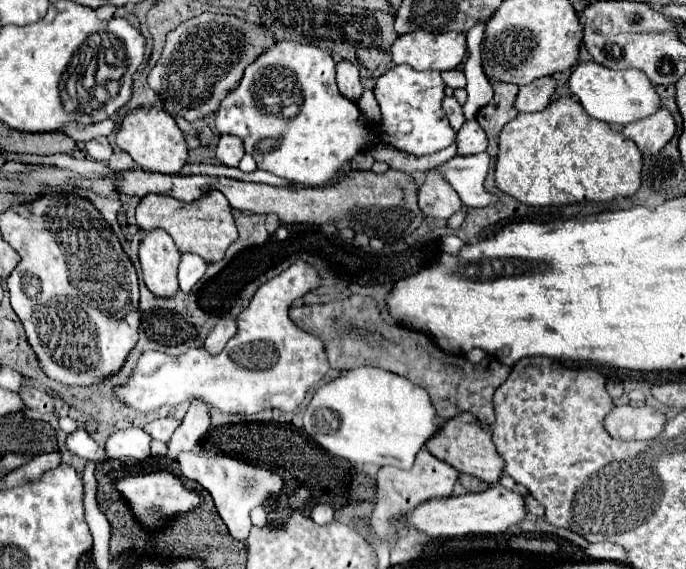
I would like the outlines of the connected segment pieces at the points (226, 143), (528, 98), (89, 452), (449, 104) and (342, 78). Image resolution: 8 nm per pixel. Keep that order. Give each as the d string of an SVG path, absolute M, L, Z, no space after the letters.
M220 135L216 157L222 165L238 167L242 155L244 155L244 143L236 139L236 135Z
M544 77L520 87L520 93L514 101L514 109L518 113L536 113L546 109L546 105L552 101L554 87L556 81L552 77Z
M86 427L76 429L68 435L68 449L72 455L78 455L82 459L103 459L106 456L105 449L96 445L90 431Z
M444 97L442 101L442 109L446 113L446 117L450 119L450 125L454 127L454 131L458 131L464 123L464 115L462 115L462 107L454 97Z
M340 61L336 63L336 83L338 89L352 101L358 101L362 85L358 77L358 67L352 61Z

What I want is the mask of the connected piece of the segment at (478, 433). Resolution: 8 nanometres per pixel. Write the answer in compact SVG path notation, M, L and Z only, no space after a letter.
M462 411L456 417L444 421L440 425L440 429L434 433L434 437L430 437L426 441L426 449L446 461L448 465L452 465L454 469L458 469L460 473L470 473L480 477L486 483L496 483L502 475L502 459L496 453L496 447L492 443L492 427L480 423L472 413Z

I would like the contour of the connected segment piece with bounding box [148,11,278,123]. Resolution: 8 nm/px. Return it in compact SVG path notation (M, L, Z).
M210 11L202 13L168 33L162 57L148 75L148 85L162 97L166 113L174 119L184 117L194 123L216 113L220 101L242 81L244 69L268 47L274 47L276 41L278 39L272 31L246 21L244 17Z

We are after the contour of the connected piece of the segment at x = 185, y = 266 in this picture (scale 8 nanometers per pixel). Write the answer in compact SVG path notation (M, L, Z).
M182 253L180 257L180 267L178 267L178 281L180 281L180 289L182 291L190 291L196 281L204 275L208 263L196 255L196 253Z

